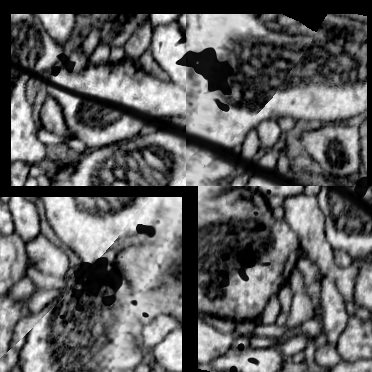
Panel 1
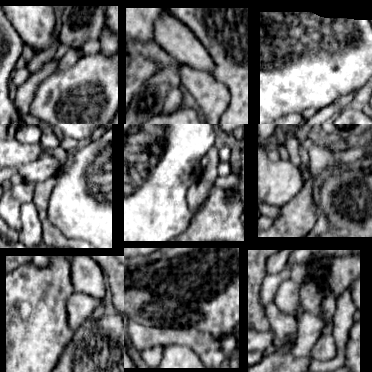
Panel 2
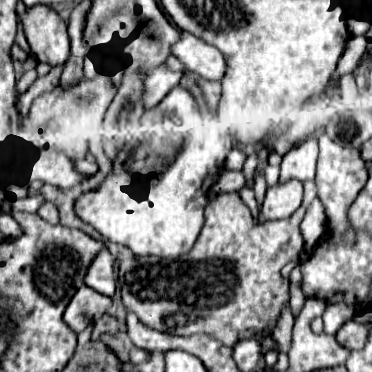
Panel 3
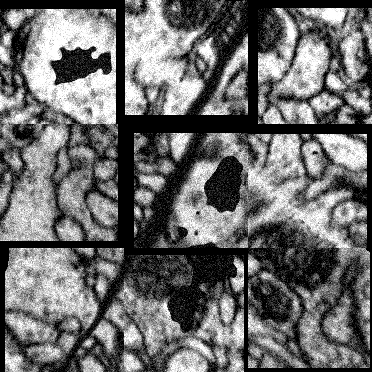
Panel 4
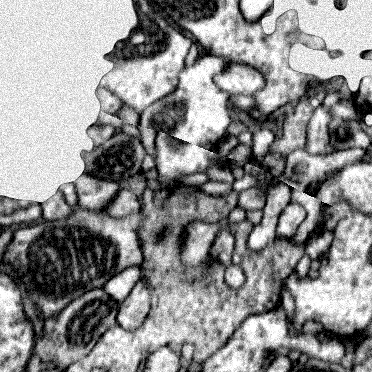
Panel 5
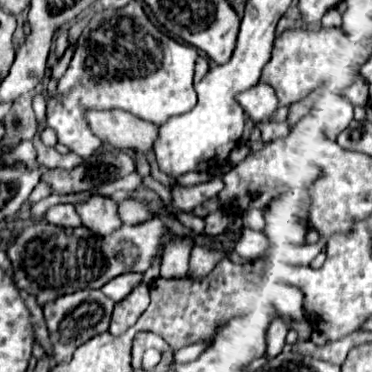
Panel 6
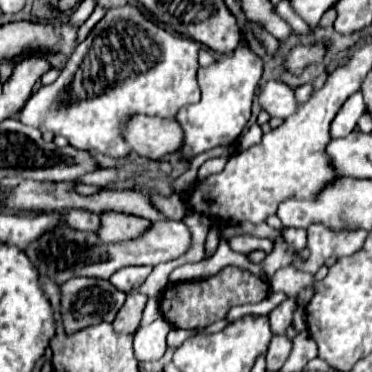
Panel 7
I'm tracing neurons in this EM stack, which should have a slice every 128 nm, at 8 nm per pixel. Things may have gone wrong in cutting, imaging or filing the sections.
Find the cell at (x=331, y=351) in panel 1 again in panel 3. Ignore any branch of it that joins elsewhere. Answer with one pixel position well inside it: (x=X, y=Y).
(x=353, y=335)

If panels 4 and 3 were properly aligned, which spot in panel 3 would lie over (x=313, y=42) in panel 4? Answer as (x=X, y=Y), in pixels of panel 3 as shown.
(x=58, y=36)

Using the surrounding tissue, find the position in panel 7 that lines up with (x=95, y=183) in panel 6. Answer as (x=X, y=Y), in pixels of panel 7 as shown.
(x=98, y=175)

